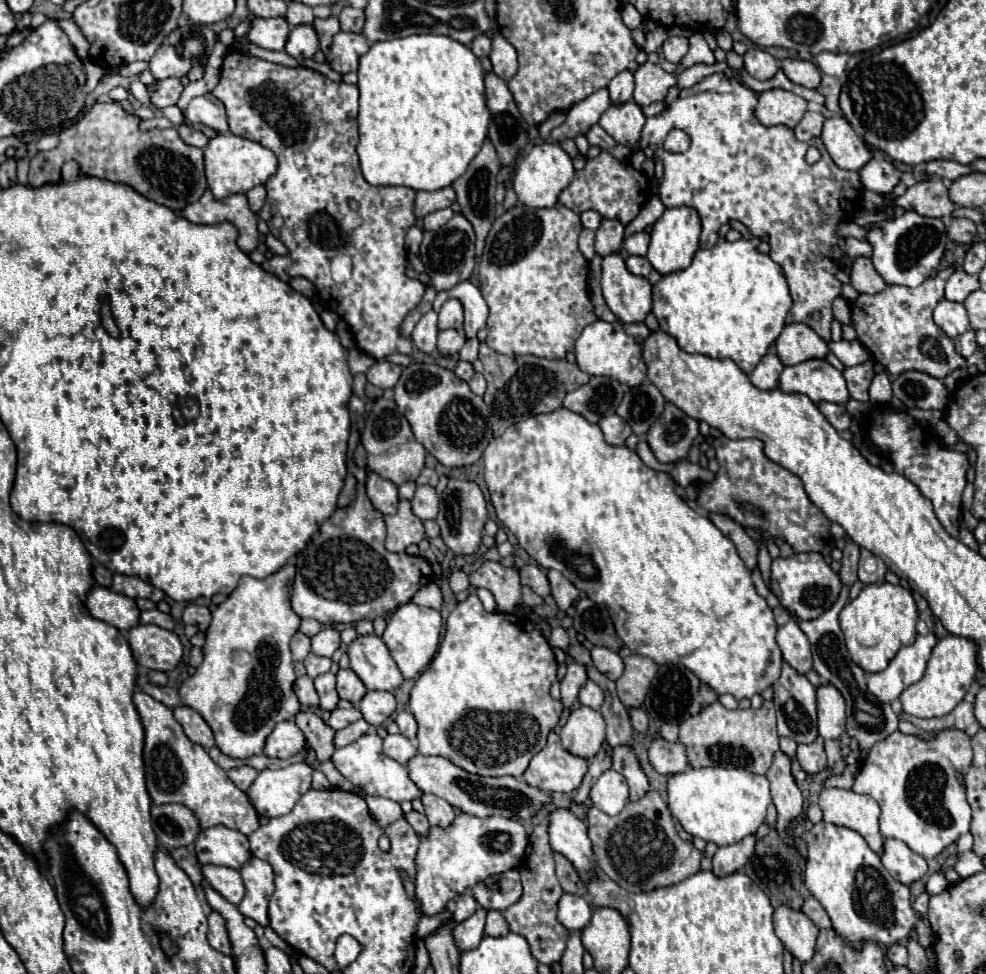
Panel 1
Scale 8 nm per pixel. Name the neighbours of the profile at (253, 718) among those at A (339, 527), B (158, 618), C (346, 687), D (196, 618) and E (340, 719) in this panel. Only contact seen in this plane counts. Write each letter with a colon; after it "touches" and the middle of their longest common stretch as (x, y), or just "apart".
A: touches (292, 590)
B: apart
C: apart
D: touches (210, 621)
E: apart

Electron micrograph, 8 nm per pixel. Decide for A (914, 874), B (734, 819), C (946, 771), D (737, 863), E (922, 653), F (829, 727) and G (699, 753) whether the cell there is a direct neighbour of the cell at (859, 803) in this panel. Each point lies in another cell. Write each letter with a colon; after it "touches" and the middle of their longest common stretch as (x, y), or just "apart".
A: touches (883, 847)
B: apart
C: touches (877, 804)
D: apart
E: apart
F: apart
G: apart

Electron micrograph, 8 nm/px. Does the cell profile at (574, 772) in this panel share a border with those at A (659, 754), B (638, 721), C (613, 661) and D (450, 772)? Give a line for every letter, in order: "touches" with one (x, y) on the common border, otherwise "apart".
A: apart
B: apart
C: apart
D: touches (535, 786)

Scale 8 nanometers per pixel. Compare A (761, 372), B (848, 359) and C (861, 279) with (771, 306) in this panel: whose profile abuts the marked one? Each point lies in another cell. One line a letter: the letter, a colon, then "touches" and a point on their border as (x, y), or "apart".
A: touches (759, 361)
B: apart
C: apart

